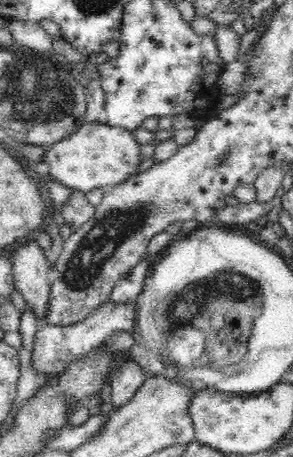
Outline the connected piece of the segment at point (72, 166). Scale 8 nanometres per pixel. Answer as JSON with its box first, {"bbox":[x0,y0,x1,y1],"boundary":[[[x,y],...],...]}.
{"bbox":[44,122,141,193],"boundary":[[[104,122],[81,125],[76,133],[46,148],[44,162],[49,165],[51,177],[71,190],[88,193],[92,189],[108,189],[126,181],[138,171],[141,164],[140,144],[126,128]]]}

